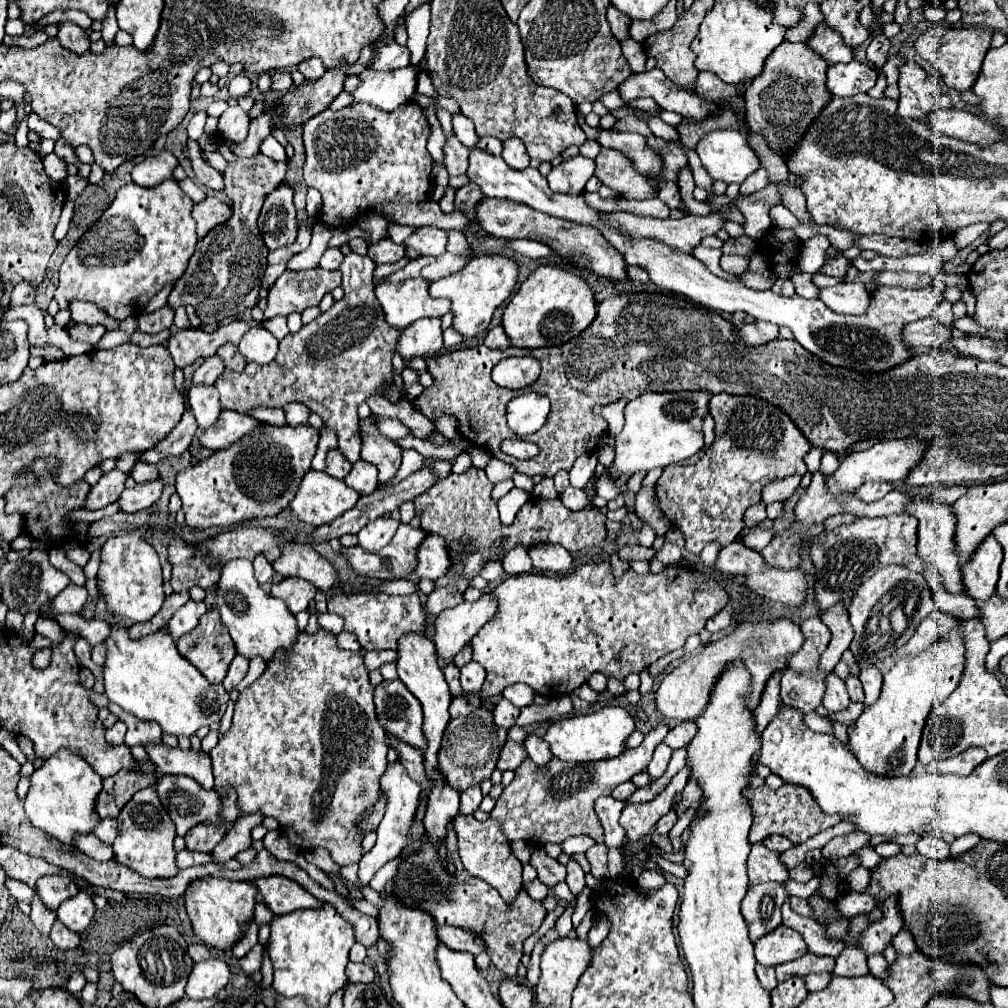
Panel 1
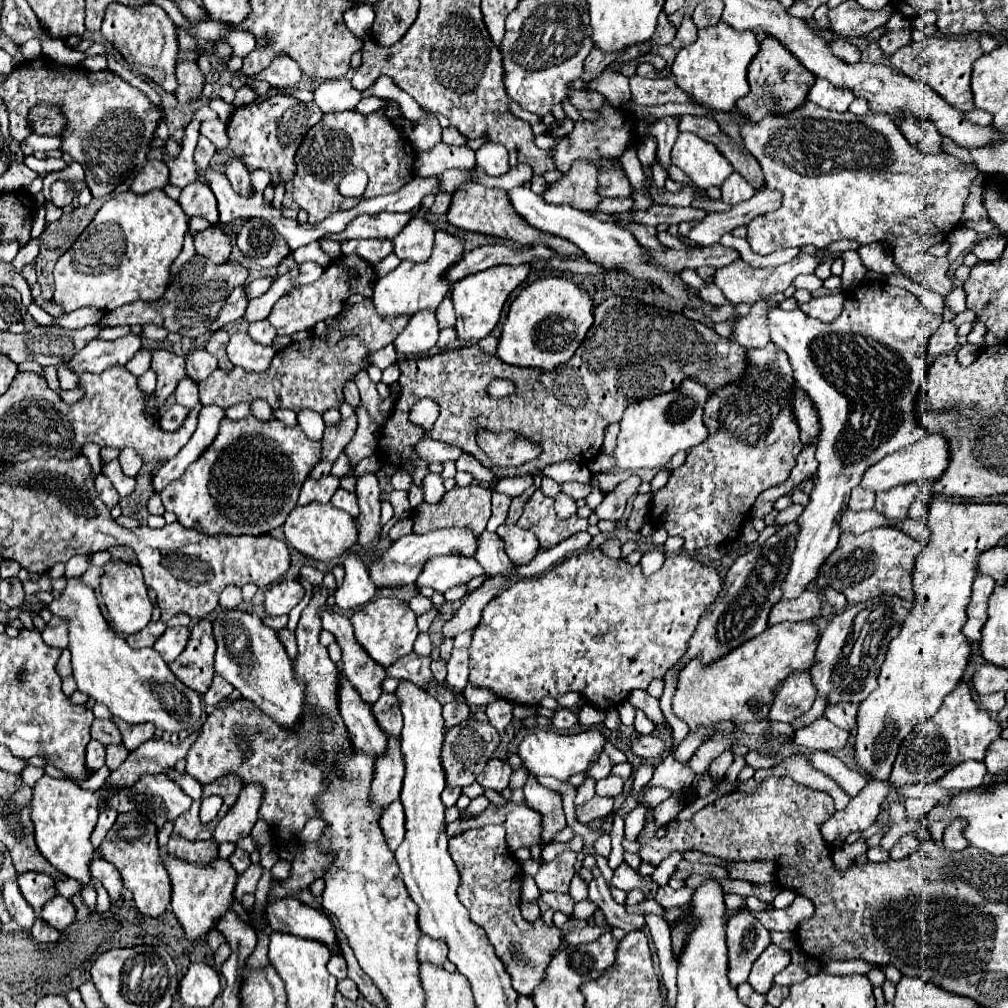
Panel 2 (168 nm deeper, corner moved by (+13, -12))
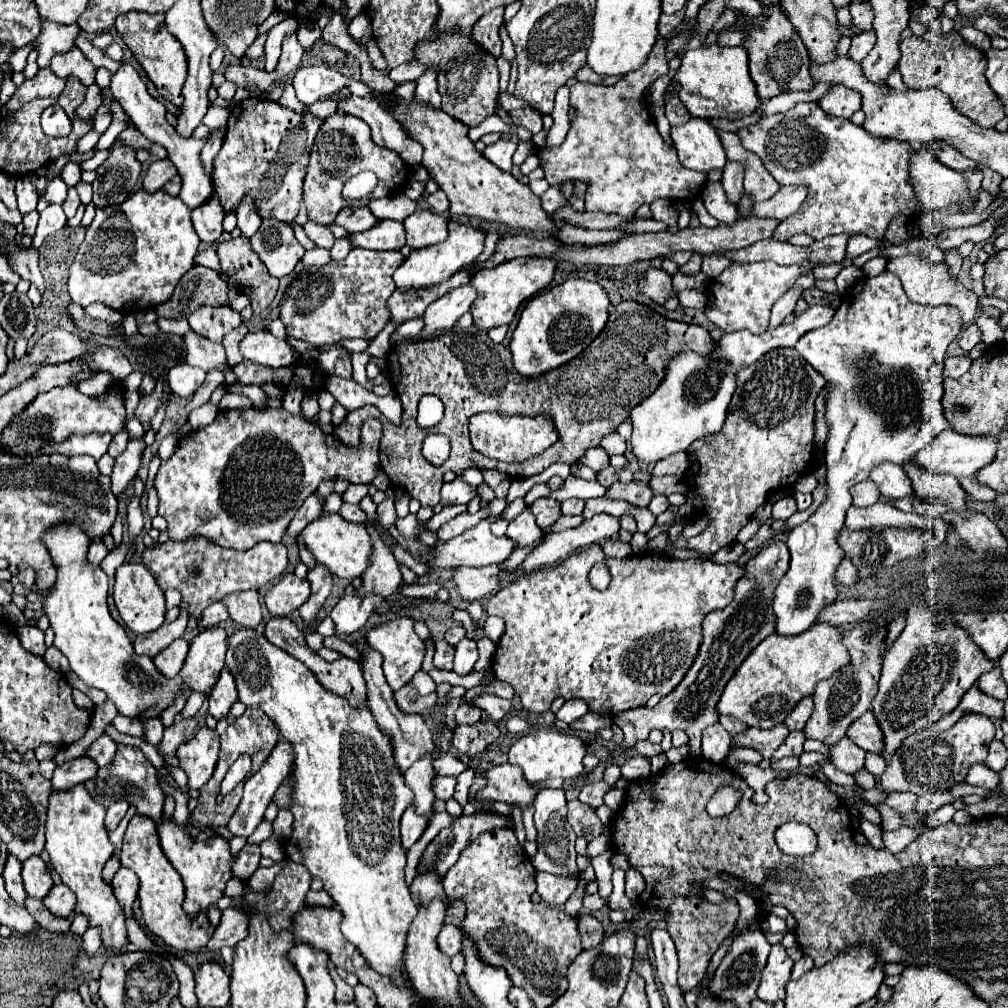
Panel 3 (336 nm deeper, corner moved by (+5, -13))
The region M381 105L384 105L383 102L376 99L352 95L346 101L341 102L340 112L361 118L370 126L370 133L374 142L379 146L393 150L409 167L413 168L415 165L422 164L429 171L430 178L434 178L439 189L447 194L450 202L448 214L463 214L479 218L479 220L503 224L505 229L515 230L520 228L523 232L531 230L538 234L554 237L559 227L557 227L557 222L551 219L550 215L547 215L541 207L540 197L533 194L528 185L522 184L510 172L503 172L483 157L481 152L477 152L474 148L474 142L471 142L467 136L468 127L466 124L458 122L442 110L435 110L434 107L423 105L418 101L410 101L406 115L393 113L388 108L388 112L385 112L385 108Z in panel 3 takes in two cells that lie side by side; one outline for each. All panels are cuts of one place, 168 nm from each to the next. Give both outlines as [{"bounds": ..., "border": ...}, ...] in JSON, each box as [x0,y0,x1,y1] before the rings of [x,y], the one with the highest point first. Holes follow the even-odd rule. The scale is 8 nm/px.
[{"bounds":[340,95,424,168],"border":[[[352,95],[341,102],[340,112],[361,118],[368,126],[376,144],[393,150],[406,165],[413,168],[422,163],[424,148],[414,138],[410,138],[393,112],[385,112],[383,102]]]},{"bounds":[393,101,559,237],"border":[[[410,101],[406,115],[393,115],[403,125],[408,136],[422,144],[424,153],[421,164],[429,171],[430,178],[434,178],[439,189],[447,194],[450,202],[448,214],[463,214],[503,224],[505,229],[520,228],[523,232],[531,230],[554,237],[559,227],[541,207],[540,197],[510,172],[503,172],[483,157],[481,152],[477,152],[474,142],[467,136],[466,124],[458,122],[442,110],[435,110],[418,101]]]}]

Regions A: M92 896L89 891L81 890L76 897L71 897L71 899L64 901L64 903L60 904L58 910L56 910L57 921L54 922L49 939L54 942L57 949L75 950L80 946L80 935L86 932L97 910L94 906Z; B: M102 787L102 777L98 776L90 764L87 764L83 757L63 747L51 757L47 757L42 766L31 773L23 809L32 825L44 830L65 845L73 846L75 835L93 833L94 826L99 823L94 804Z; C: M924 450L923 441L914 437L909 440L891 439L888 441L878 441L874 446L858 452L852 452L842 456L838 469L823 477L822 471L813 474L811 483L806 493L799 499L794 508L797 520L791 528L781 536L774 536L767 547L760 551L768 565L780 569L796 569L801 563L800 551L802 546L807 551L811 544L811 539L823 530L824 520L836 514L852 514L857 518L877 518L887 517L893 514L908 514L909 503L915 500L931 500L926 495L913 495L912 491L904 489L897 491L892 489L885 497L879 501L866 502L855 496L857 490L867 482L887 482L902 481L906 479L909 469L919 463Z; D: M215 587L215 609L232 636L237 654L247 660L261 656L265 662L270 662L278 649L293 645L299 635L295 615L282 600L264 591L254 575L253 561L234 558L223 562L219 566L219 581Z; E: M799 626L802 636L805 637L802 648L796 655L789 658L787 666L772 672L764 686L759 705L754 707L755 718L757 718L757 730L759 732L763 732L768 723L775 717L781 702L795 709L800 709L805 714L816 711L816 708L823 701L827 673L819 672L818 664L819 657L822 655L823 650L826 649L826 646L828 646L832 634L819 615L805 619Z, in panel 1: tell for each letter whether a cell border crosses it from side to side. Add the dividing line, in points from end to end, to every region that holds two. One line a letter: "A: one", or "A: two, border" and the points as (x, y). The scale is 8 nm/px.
A: two, border (57, 920), (68, 928), (79, 935)
B: one
C: two, border (824, 477), (825, 487), (834, 495), (852, 494), (854, 496)
D: one
E: two, border (787, 666), (778, 683), (778, 697), (781, 701)

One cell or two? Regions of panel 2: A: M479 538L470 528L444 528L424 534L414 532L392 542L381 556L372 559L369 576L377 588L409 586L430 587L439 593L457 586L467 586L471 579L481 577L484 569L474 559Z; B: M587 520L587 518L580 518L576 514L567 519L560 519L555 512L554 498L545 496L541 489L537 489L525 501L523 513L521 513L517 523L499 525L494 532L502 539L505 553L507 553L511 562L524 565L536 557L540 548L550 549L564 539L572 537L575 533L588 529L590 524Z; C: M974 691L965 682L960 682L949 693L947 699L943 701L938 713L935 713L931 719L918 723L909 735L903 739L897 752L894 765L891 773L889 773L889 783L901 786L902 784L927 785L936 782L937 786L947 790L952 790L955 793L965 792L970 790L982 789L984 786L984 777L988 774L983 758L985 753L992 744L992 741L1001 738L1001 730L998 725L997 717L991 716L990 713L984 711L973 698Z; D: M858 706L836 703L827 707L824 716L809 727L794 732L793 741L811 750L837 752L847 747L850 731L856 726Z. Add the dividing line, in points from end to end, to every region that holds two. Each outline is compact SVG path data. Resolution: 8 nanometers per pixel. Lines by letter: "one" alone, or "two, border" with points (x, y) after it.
A: two, border (473, 558), (462, 555), (437, 555), (422, 568), (416, 578), (416, 583)
B: two, border (517, 522), (534, 534), (540, 547)
C: two, border (981, 761), (974, 759), (963, 760), (947, 771), (936, 782)
D: two, border (823, 716), (834, 725), (848, 732)

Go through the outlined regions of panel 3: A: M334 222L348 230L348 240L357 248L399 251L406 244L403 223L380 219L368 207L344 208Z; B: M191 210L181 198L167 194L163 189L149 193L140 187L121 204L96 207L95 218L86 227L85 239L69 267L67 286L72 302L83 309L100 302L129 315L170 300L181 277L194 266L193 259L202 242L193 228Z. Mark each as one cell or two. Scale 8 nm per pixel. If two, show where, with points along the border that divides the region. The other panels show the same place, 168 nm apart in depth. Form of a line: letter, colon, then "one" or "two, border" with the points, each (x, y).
A: two, border (380, 221), (365, 231), (350, 234)
B: one

